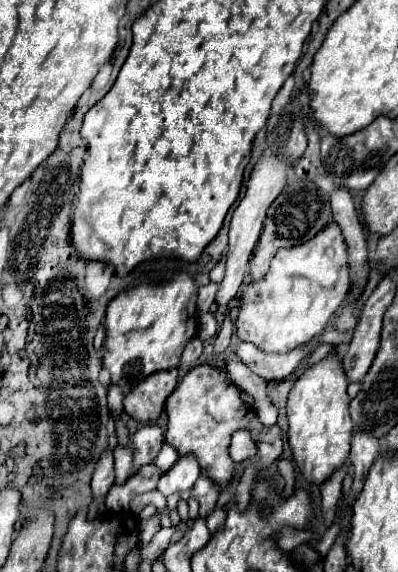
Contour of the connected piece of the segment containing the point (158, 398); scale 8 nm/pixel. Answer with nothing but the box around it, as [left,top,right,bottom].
[123,367,177,421]

